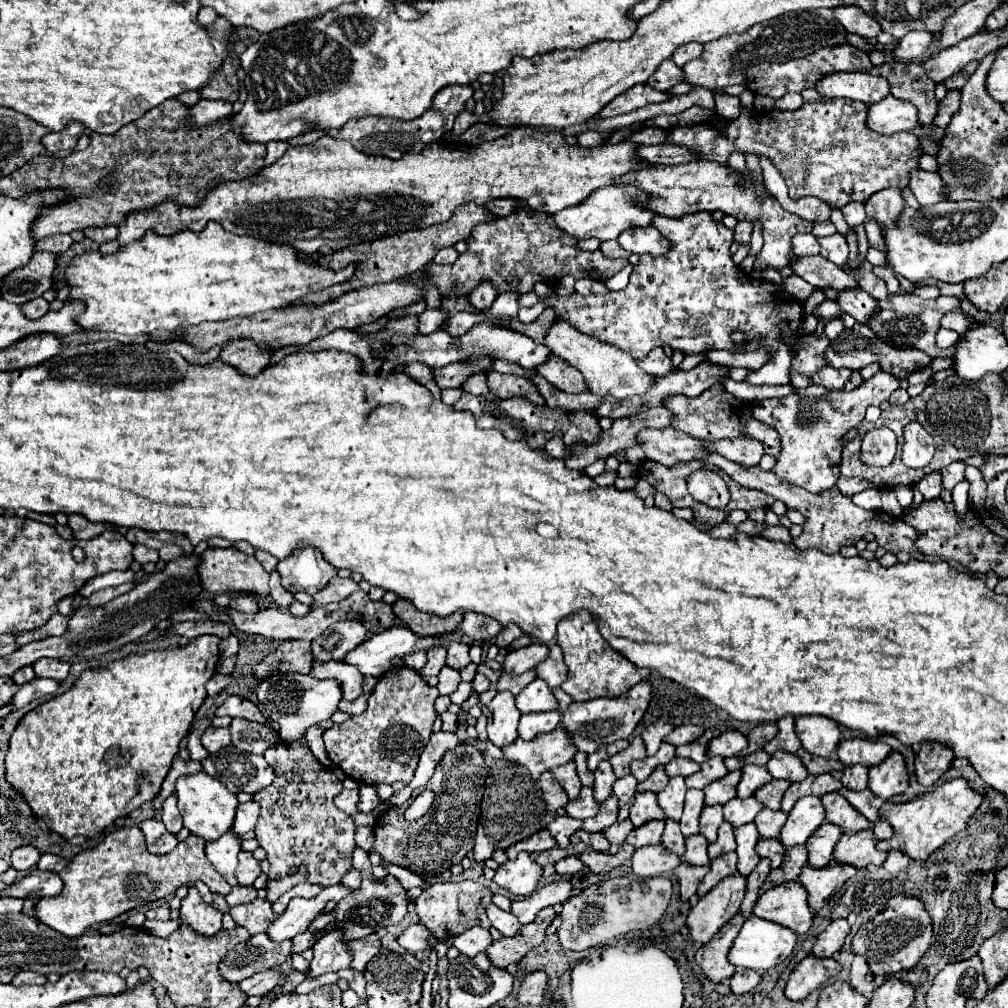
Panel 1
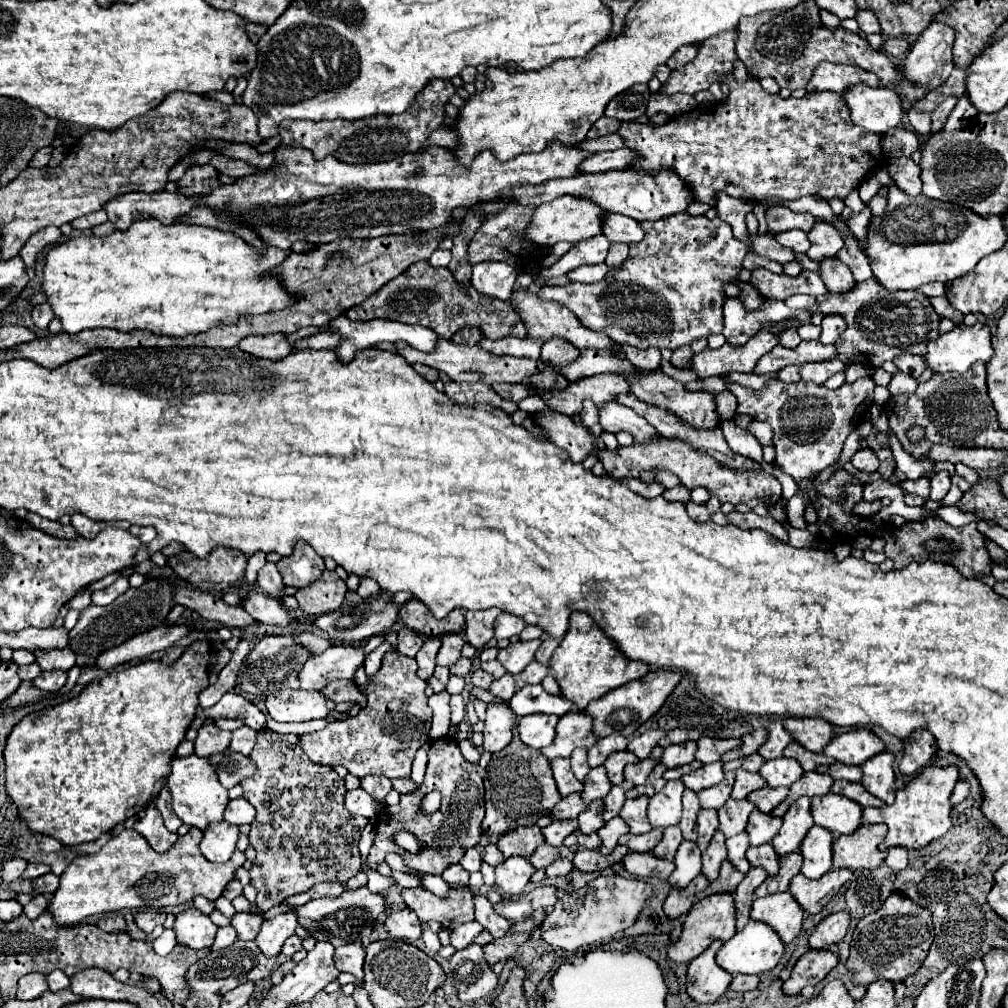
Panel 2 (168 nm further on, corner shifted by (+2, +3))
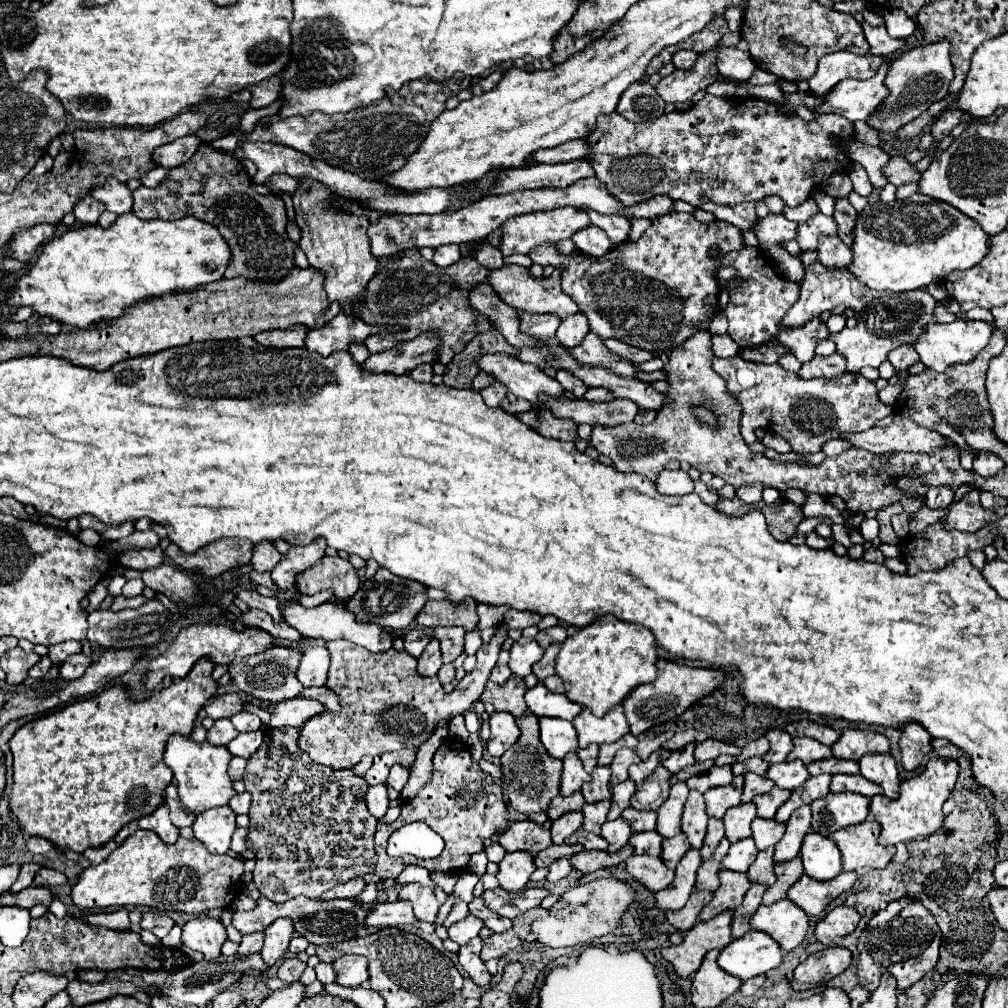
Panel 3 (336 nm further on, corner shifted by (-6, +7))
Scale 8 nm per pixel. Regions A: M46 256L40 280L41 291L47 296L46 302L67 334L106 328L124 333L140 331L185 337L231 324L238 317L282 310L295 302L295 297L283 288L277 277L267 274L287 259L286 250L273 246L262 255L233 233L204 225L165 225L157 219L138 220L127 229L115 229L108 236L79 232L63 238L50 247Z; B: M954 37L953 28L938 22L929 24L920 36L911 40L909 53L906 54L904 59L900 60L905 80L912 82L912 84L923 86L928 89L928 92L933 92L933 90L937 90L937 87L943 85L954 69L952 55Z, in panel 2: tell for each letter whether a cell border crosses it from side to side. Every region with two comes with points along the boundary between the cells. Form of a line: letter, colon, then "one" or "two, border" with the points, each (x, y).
A: one
B: one

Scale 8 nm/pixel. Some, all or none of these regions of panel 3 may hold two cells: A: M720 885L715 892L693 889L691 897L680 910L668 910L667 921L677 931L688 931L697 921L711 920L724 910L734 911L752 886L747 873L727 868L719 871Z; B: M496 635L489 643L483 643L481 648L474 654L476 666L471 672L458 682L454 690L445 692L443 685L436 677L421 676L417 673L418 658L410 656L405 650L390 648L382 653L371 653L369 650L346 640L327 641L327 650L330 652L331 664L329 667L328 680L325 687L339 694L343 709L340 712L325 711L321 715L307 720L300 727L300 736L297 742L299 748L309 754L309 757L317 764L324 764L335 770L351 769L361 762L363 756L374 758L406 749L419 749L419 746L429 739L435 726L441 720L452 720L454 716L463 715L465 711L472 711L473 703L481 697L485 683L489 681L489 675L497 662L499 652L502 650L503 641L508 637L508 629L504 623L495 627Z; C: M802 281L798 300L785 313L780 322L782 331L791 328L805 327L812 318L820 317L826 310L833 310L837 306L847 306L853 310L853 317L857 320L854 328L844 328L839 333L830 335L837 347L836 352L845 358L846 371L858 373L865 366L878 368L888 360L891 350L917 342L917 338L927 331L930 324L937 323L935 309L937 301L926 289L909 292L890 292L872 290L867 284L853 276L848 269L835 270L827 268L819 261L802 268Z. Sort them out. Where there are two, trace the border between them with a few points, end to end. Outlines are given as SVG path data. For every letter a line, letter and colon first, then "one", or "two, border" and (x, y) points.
A: two, border (714, 892), (712, 898), (700, 910), (697, 916), (698, 920)
B: one
C: one

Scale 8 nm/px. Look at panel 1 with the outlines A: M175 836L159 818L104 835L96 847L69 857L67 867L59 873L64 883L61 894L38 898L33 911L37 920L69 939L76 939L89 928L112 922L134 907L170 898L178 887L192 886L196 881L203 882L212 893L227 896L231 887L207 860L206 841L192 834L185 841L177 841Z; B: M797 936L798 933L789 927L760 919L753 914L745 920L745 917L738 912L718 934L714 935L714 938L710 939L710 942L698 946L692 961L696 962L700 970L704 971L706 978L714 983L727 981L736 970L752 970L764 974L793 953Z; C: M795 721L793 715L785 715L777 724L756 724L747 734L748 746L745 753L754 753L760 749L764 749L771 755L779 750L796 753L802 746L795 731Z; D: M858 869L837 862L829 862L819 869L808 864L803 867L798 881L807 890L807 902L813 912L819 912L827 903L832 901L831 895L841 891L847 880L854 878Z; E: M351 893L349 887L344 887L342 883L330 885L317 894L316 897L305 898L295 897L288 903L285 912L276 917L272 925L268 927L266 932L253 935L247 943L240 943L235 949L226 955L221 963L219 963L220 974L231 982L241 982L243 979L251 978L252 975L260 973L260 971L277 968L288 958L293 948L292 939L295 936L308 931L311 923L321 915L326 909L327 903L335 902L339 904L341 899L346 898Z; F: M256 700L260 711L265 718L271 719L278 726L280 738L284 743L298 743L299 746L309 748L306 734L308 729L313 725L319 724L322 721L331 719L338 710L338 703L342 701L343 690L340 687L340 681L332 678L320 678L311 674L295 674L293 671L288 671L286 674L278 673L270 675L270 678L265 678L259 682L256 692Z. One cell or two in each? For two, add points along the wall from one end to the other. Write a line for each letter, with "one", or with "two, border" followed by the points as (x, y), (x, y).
A: two, border (138, 825), (143, 836), (144, 845), (154, 854), (164, 854), (180, 842)
B: two, border (746, 920), (738, 930), (727, 952), (729, 962), (736, 969)
C: two, border (776, 724), (778, 730), (764, 745), (764, 748)
D: one
E: two, border (265, 934), (276, 941), (281, 941), (285, 938), (291, 940)
F: one

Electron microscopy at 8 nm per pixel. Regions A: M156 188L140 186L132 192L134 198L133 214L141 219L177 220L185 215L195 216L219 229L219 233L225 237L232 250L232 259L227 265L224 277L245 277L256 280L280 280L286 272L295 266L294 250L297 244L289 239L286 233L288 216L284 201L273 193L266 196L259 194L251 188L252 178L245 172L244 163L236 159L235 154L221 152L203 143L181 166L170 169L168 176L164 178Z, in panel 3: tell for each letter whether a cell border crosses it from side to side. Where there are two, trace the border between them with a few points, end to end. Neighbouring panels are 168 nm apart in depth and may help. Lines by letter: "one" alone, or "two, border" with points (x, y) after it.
A: one

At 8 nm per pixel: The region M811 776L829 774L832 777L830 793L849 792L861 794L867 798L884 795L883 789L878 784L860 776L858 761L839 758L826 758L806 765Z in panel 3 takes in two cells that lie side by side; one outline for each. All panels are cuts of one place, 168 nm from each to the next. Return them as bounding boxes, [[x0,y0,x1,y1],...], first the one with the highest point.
[[806,758,860,776],[830,774,884,798]]

